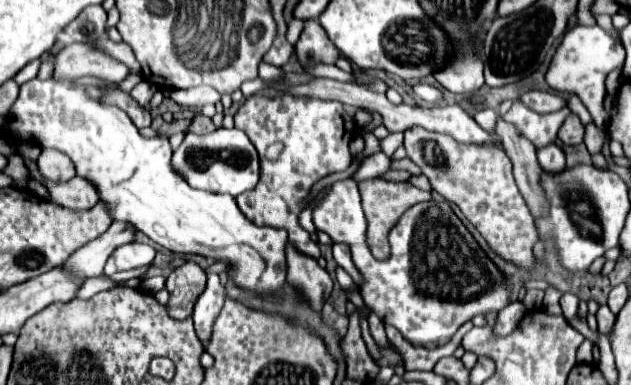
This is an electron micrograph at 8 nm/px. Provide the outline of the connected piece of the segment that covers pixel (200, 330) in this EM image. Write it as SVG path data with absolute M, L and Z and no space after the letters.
M210 274L206 292L198 298L196 308L194 308L194 316L192 316L196 334L198 334L198 338L200 338L204 348L210 342L212 324L218 318L218 314L220 314L220 310L224 306L224 300L226 300L226 290L220 284L220 278L216 274Z

